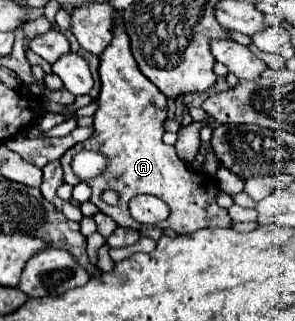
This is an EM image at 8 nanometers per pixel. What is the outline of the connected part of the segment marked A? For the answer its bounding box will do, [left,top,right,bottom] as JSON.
[60,26,232,234]

